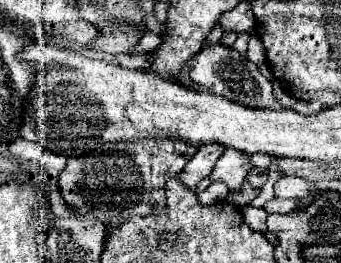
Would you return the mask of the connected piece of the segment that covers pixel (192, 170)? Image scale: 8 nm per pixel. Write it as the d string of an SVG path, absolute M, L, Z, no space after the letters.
M217 142L213 144L203 144L199 148L199 152L191 158L191 162L187 162L185 170L179 174L179 178L183 178L183 184L191 190L195 190L195 186L209 176L209 172L213 170L217 158L223 154L223 146L219 146Z

